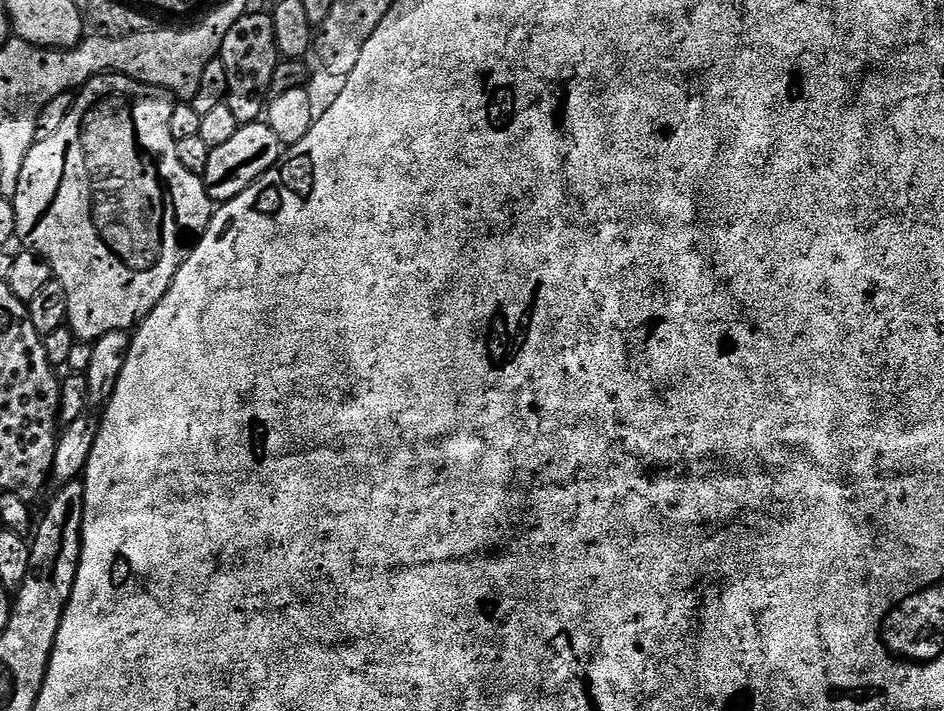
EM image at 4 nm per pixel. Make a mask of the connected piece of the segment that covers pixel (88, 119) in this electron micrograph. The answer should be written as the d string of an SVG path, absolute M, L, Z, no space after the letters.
M105 74L95 76L83 88L75 93L70 114L62 122L58 134L50 134L50 138L37 140L26 154L26 162L22 162L22 174L18 174L18 190L12 200L16 211L17 241L21 240L23 247L39 256L45 256L52 267L52 275L62 282L68 299L68 319L66 324L72 329L75 339L80 342L94 342L111 332L128 332L135 329L140 321L152 313L154 306L168 292L168 287L174 282L178 270L184 265L184 260L199 242L200 236L212 221L214 202L208 196L203 179L191 173L182 166L176 151L176 139L170 134L170 114L174 100L163 88L154 88L151 84L143 84L131 80L128 76Z

